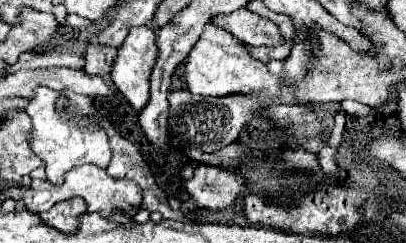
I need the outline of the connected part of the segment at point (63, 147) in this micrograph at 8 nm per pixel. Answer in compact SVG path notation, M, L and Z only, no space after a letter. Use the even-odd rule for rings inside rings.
M45 87L35 89L35 97L27 105L27 115L33 121L29 135L33 151L45 161L47 181L61 185L63 175L85 163L107 169L111 159L111 147L105 129L101 127L103 113L95 107L95 99L73 91L53 91Z

